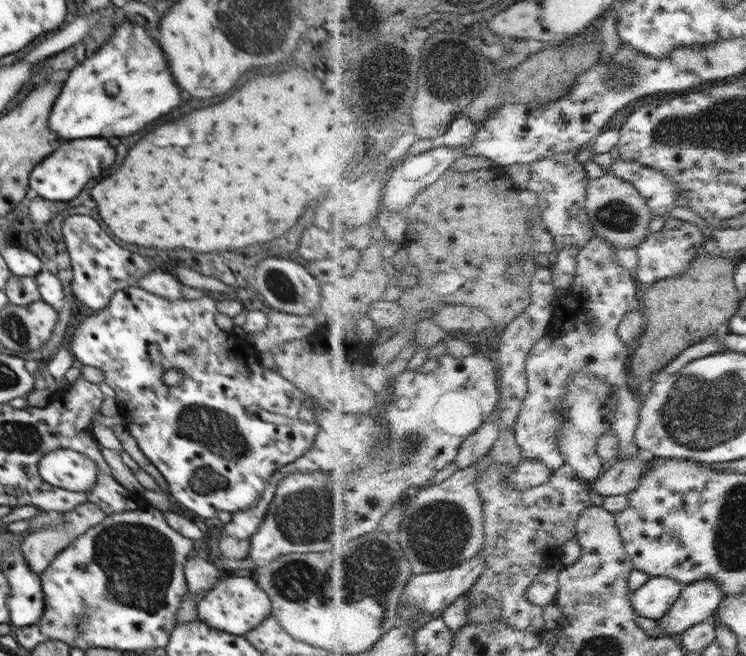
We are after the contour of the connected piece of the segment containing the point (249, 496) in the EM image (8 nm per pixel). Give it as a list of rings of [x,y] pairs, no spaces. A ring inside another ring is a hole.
[[[128,287],[116,291],[107,306],[95,312],[83,315],[80,321],[76,321],[67,333],[67,344],[70,352],[78,362],[84,366],[93,366],[104,371],[104,382],[115,390],[115,399],[118,401],[120,416],[126,421],[125,429],[136,440],[136,445],[143,452],[145,457],[160,471],[164,480],[170,488],[170,497],[176,501],[181,508],[188,508],[187,512],[196,512],[202,518],[217,517],[218,512],[239,512],[254,507],[268,479],[276,470],[282,468],[282,464],[290,464],[302,456],[314,442],[320,426],[316,424],[316,412],[312,398],[299,388],[296,388],[292,381],[286,380],[275,369],[266,369],[260,364],[260,353],[254,350],[252,344],[242,337],[237,337],[233,332],[224,332],[216,326],[214,316],[217,311],[217,297],[202,296],[199,299],[166,300],[140,288]],[[176,368],[184,374],[180,385],[166,385],[162,381],[164,372]]]

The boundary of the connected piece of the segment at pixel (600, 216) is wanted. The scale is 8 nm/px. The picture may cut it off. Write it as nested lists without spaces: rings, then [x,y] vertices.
[[[610,170],[601,178],[589,181],[588,212],[595,232],[600,236],[608,238],[618,248],[638,248],[638,245],[646,241],[650,235],[650,222],[654,218],[654,212],[639,189],[615,173]]]

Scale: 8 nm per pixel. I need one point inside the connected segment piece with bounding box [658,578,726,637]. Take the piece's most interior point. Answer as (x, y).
(699, 601)

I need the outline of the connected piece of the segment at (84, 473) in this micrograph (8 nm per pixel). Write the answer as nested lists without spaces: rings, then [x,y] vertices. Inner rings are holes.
[[[56,449],[42,457],[38,472],[52,486],[82,492],[96,484],[98,470],[86,455],[74,450]]]

